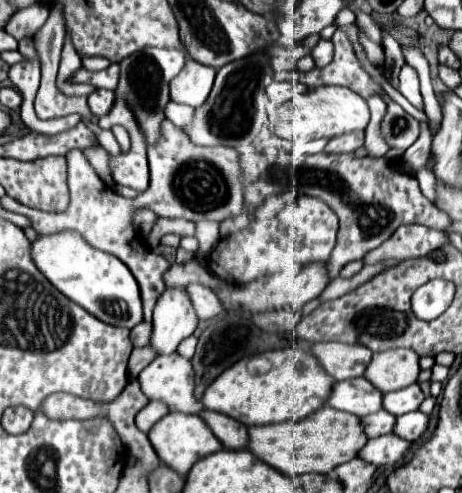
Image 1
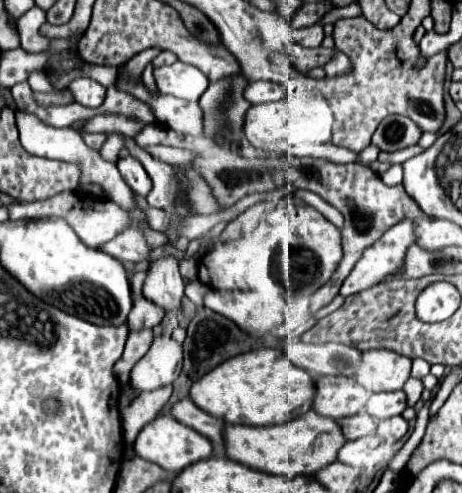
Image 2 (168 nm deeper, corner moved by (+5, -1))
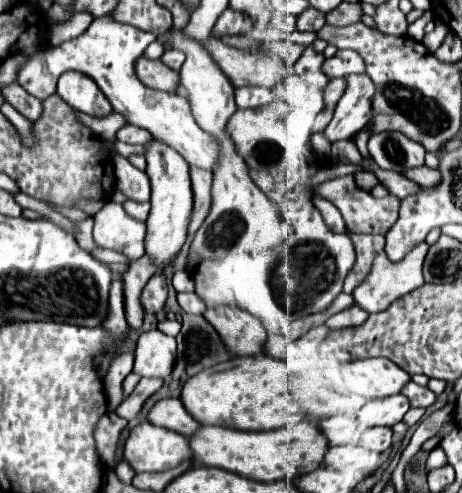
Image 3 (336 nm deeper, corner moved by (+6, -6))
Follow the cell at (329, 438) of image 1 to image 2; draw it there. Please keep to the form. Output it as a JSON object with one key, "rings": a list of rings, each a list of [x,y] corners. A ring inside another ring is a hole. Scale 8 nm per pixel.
{"rings":[[[308,411],[298,419],[292,419],[282,425],[268,425],[268,427],[250,427],[250,425],[228,425],[226,423],[226,439],[224,451],[226,457],[248,465],[250,469],[284,475],[284,477],[310,477],[322,467],[336,461],[340,447],[344,445],[344,435],[336,423],[336,419],[322,417],[316,411]]]}

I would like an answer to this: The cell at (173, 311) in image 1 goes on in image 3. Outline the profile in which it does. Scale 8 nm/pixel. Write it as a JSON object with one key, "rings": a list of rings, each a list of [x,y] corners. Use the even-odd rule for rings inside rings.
{"rings":[[[151,140],[147,146],[147,176],[151,180],[151,212],[147,218],[147,236],[145,236],[145,254],[157,266],[157,274],[163,274],[165,268],[173,262],[187,240],[187,226],[193,216],[193,190],[189,180],[189,164],[185,158],[167,144]]]}

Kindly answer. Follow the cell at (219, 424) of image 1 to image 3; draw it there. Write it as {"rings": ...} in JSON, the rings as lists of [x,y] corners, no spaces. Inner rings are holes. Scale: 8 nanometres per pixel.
{"rings":[[[179,398],[159,400],[159,402],[151,408],[147,420],[149,420],[151,424],[161,426],[161,428],[179,432],[179,434],[183,434],[183,436],[187,436],[187,438],[193,436],[193,434],[201,428],[201,424],[185,410],[185,406],[183,406],[183,402],[181,402]]]}

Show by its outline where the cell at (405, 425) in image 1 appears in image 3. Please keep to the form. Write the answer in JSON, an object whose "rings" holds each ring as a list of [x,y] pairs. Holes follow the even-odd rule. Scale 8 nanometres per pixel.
{"rings":[[[377,426],[377,428],[369,428],[365,432],[363,442],[365,442],[367,448],[377,450],[377,452],[383,452],[383,450],[387,450],[391,446],[391,436],[393,436],[393,430],[391,428]]]}

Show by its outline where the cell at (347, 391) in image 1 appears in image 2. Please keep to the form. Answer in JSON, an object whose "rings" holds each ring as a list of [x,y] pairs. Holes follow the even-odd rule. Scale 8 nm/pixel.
{"rings":[[[344,375],[318,377],[312,409],[318,415],[340,419],[340,417],[362,413],[368,397],[370,397],[370,391],[366,391],[350,377],[344,377]]]}

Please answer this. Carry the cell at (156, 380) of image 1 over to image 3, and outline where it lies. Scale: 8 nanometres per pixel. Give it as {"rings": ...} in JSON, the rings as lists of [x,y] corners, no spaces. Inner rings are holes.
{"rings":[[[159,330],[143,332],[137,340],[133,372],[139,374],[141,378],[165,380],[173,370],[175,352],[177,344],[173,336],[167,336]]]}

